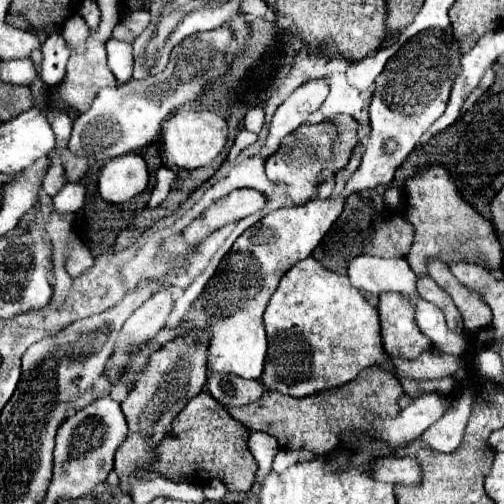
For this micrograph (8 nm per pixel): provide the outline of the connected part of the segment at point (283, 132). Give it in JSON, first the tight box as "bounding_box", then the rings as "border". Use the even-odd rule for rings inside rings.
{"bounding_box":[264,81,328,159],"border":[[[310,81],[302,87],[298,87],[276,109],[276,113],[270,121],[268,137],[264,141],[264,151],[266,151],[264,159],[270,157],[272,153],[276,153],[276,149],[280,149],[282,139],[288,137],[290,133],[294,133],[306,121],[306,117],[324,103],[326,95],[328,95],[328,83],[326,81]]]}

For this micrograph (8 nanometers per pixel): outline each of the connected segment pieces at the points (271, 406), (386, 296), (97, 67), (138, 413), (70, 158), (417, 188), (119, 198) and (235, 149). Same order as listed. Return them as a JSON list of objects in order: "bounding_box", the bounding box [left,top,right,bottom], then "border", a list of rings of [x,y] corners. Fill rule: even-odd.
[{"bounding_box":[226,365,404,455],"border":[[[372,365],[364,369],[356,379],[330,391],[318,391],[316,395],[300,399],[282,395],[278,391],[264,391],[264,395],[252,405],[226,407],[226,411],[232,413],[232,417],[246,425],[250,431],[266,431],[276,437],[282,449],[310,449],[316,455],[328,455],[338,445],[340,433],[348,429],[368,429],[368,425],[364,423],[364,413],[374,411],[380,417],[394,417],[394,413],[400,413],[398,399],[402,395],[404,393],[398,379],[390,371]]]},{"bounding_box":[378,293,432,361],"border":[[[382,293],[378,311],[380,311],[384,349],[390,357],[412,361],[412,359],[418,359],[424,351],[432,349],[432,341],[414,323],[414,305],[410,303],[410,299],[406,295],[402,295],[402,293]]]},{"bounding_box":[48,35,116,113],"border":[[[88,35],[86,49],[82,53],[76,53],[70,43],[66,43],[66,45],[70,49],[70,59],[68,59],[66,75],[64,75],[64,79],[58,85],[58,91],[56,91],[58,93],[58,105],[54,105],[54,103],[48,101],[48,107],[50,109],[70,109],[70,111],[82,113],[84,109],[88,109],[88,105],[92,105],[96,93],[102,87],[116,87],[116,79],[112,77],[112,71],[106,65],[106,47],[104,47],[104,43],[92,41],[92,37]],[[88,45],[98,45],[98,49],[94,49],[94,53],[92,53],[92,51],[88,51]]]},{"bounding_box":[114,329,210,493],"border":[[[194,329],[178,339],[168,341],[160,349],[156,349],[150,355],[146,369],[138,375],[134,389],[120,403],[126,423],[128,423],[128,435],[126,435],[124,443],[120,445],[120,449],[116,451],[114,469],[120,473],[120,477],[122,477],[120,487],[124,487],[126,493],[130,491],[130,479],[136,477],[134,469],[136,467],[146,469],[146,465],[152,457],[152,449],[164,437],[164,433],[170,429],[172,419],[184,409],[184,405],[192,397],[202,393],[202,387],[206,383],[208,343],[210,343],[210,335],[206,333],[206,329]]]},{"bounding_box":[58,147,88,181],"border":[[[68,147],[60,149],[58,155],[60,155],[60,161],[62,161],[62,165],[64,165],[64,171],[66,171],[66,179],[68,179],[68,181],[78,181],[78,179],[86,173],[86,169],[88,169],[88,159],[70,153]]]},{"bounding_box":[406,165,502,277],"border":[[[440,165],[430,167],[418,173],[416,177],[408,179],[406,189],[406,219],[414,227],[414,243],[406,255],[406,261],[416,273],[416,277],[428,275],[430,259],[440,259],[448,267],[454,263],[474,263],[490,271],[500,269],[502,247],[498,243],[494,227],[488,221],[484,221],[484,217],[480,217],[470,205],[464,205],[464,201],[460,201],[456,185],[452,185],[452,179],[444,173],[444,169],[440,169]]]},{"bounding_box":[98,153,148,203],"border":[[[128,153],[110,159],[98,171],[98,191],[108,203],[124,203],[148,187],[148,169],[140,155]]]},{"bounding_box":[228,127,256,159],"border":[[[240,127],[238,135],[236,135],[236,139],[234,139],[234,145],[232,145],[230,153],[228,153],[228,159],[236,159],[238,153],[240,153],[242,149],[246,149],[248,145],[252,145],[254,141],[256,141],[256,135],[250,133],[250,131],[246,131],[244,127]]]}]

